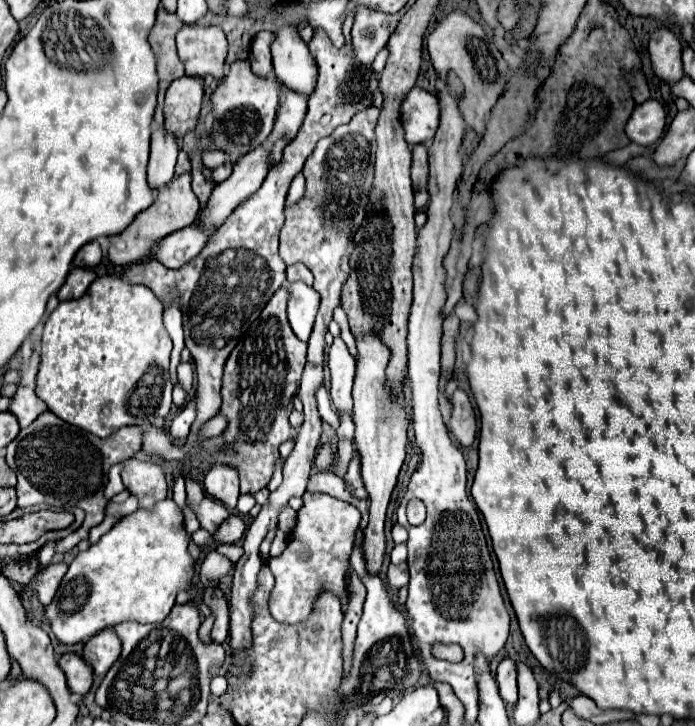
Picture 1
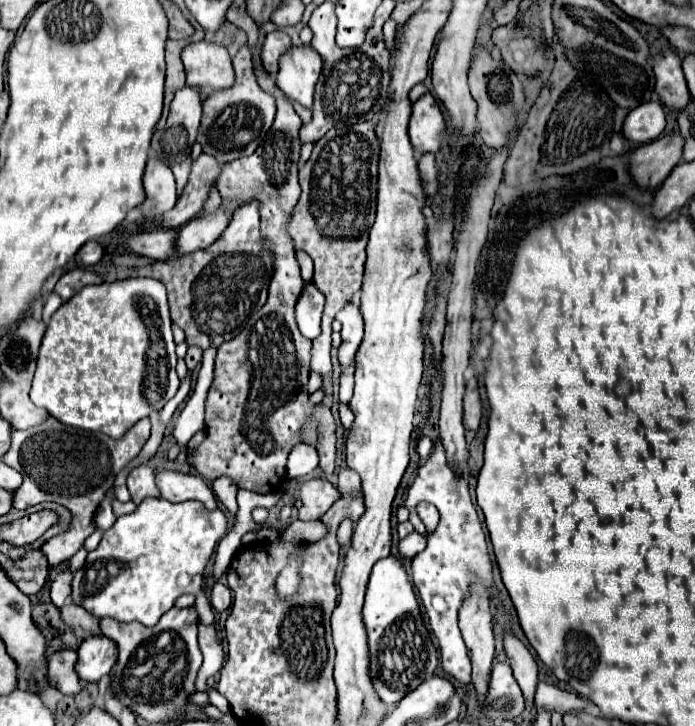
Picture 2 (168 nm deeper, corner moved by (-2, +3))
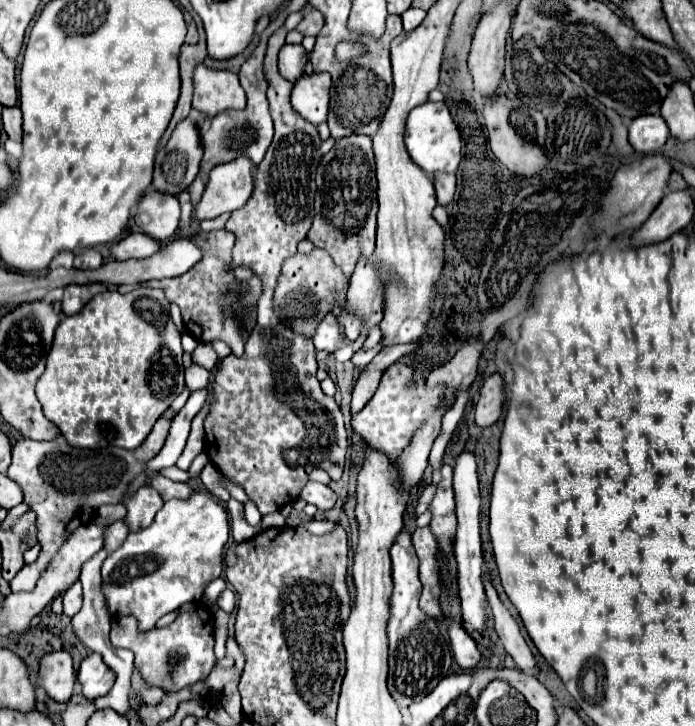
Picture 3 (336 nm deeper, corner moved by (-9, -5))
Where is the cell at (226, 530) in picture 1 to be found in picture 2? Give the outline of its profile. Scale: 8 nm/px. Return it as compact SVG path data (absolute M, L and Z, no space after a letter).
M149 497L145 499L133 513L121 515L111 529L105 531L99 547L87 555L83 567L73 571L73 591L71 599L75 605L85 607L97 619L111 617L123 623L139 621L147 627L153 627L163 613L167 613L175 599L183 593L193 593L196 597L194 607L199 615L199 622L205 625L215 623L215 615L205 593L201 590L203 571L213 555L217 543L223 535L229 533L229 519L221 509L207 511L197 501L183 501L183 503L169 503L163 497Z

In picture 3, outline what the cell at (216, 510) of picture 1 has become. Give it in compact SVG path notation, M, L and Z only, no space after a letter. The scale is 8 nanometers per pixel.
M154 475L150 479L150 485L160 493L160 497L164 501L170 501L170 499L188 499L192 489L188 483L176 483L176 481L170 481L162 475Z

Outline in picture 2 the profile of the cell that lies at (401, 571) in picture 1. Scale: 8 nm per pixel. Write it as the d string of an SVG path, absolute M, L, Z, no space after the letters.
M413 531L413 533L407 535L403 541L399 541L399 555L401 555L403 559L411 559L411 557L417 555L419 551L423 551L425 545L427 545L425 535L419 535L419 533Z

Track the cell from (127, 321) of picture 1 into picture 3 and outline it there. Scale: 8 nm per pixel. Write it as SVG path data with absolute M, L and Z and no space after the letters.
M138 287L126 295L118 291L100 293L84 305L80 313L60 321L46 359L46 371L36 383L36 397L42 403L44 415L60 429L72 447L136 449L182 389L182 345L180 331L170 317L170 301L160 289Z

